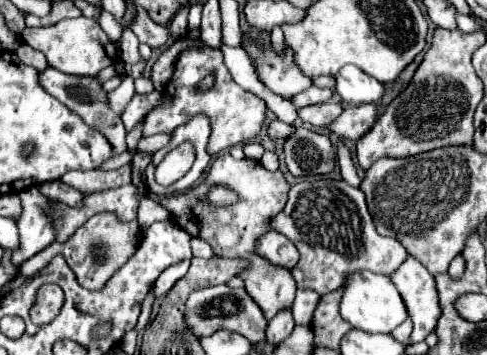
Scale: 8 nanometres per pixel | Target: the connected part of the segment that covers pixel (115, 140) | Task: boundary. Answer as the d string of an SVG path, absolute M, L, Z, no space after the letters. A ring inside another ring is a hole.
M49 67L45 71L39 71L39 81L41 81L41 87L49 95L53 95L65 107L69 107L71 111L75 111L77 115L81 115L81 119L87 125L91 125L95 129L101 129L101 133L113 145L115 155L119 155L119 153L123 153L127 149L127 145L125 145L127 131L125 131L123 123L121 123L121 117L107 107L107 93L101 89L101 85L95 81L95 77L73 77L73 75L65 75L65 73L59 73L57 69L51 69Z

